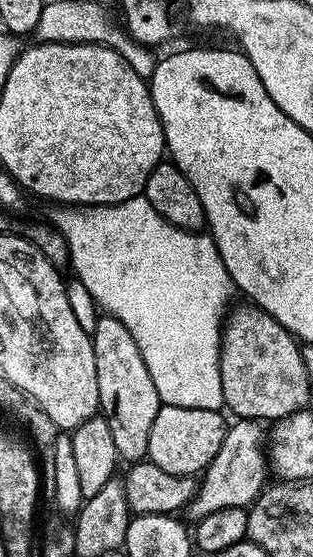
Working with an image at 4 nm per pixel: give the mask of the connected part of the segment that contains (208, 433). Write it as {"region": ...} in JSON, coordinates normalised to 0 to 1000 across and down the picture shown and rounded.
{"region":[[[521,725],[511,740],[498,740],[498,756],[486,759],[486,783],[473,783],[476,828],[492,829],[498,840],[578,858],[642,853],[716,797],[728,758],[709,747],[690,736]]]}

